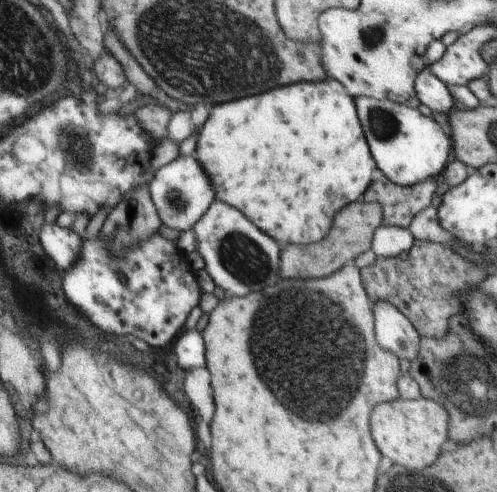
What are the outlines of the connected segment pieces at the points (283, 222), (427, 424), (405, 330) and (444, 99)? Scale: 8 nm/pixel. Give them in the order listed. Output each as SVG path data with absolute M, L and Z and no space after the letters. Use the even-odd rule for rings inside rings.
M326 76L324 82L320 82L320 84L304 84L302 82L302 84L294 84L290 88L274 88L274 90L258 94L258 96L232 100L228 104L214 105L209 112L208 119L197 132L195 157L201 163L203 171L214 187L215 199L221 203L226 202L234 208L240 208L240 212L248 212L248 216L252 216L252 220L256 220L256 224L260 224L260 228L264 228L264 232L268 232L268 236L272 236L280 246L286 246L286 244L309 245L323 239L331 229L334 215L346 205L362 199L377 170L375 162L372 162L372 158L370 158L368 144L364 140L354 102L352 102L352 98L346 96L342 84L338 84L338 81L330 76Z
M420 396L417 399L394 398L392 403L378 405L372 412L370 426L374 442L382 456L392 464L411 471L424 470L441 455L442 444L448 440L451 416L439 401Z
M388 301L372 303L375 335L383 351L394 353L400 360L415 359L419 355L421 335L413 322Z
M429 65L417 74L414 88L420 104L428 106L438 117L446 116L458 107L448 86L430 70Z

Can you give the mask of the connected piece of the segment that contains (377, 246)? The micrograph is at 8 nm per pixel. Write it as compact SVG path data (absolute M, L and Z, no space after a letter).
M382 224L372 237L371 249L376 258L396 256L403 250L410 250L414 241L409 228Z

